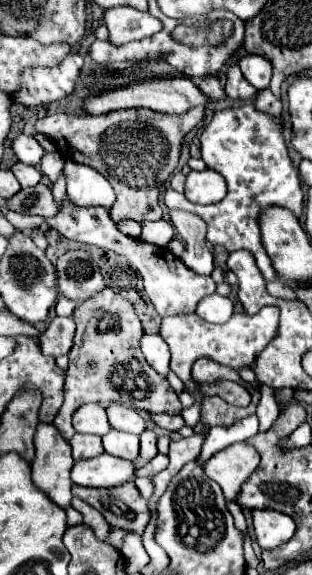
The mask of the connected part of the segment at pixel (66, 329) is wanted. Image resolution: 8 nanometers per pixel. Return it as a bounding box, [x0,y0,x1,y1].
[39,316,75,356]

